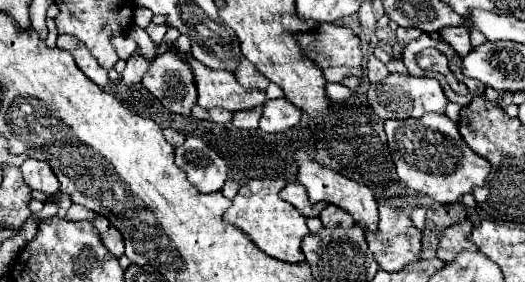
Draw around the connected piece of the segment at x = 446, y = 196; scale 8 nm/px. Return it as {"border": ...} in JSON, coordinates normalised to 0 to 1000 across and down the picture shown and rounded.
{"border":[[[811,404],[796,426],[735,426],[731,468],[747,574],[754,582],[758,638],[804,688],[815,688],[834,723],[876,709],[903,660],[922,660],[933,582],[903,546],[872,468],[872,440],[846,404]]]}

